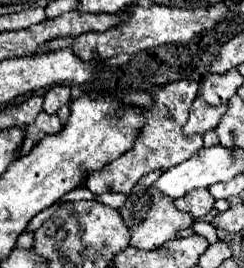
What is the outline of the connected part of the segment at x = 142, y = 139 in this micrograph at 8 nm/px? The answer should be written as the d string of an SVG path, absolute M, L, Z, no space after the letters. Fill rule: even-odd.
M178 80L178 82L170 82L170 84L162 86L154 94L154 106L150 110L144 110L148 124L138 134L132 150L122 154L116 162L108 164L106 168L90 174L90 178L86 180L86 188L92 194L106 194L106 192L130 194L132 186L148 172L168 170L168 168L184 162L186 158L190 158L198 148L202 148L200 134L198 136L182 134L182 126L186 124L186 118L188 118L188 112L190 112L190 106L192 106L196 94L198 94L198 82L194 82L194 80Z

